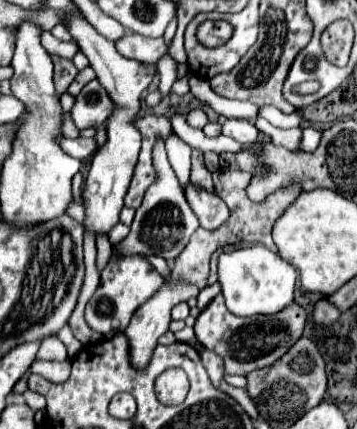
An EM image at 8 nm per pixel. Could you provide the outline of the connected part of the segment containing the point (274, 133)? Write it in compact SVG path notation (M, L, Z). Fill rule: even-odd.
M257 118L255 126L261 130L261 132L267 132L271 138L273 138L273 144L279 144L279 146L285 146L285 148L291 148L291 150L297 150L299 142L301 142L301 128L275 128L271 126L267 120L261 120Z

